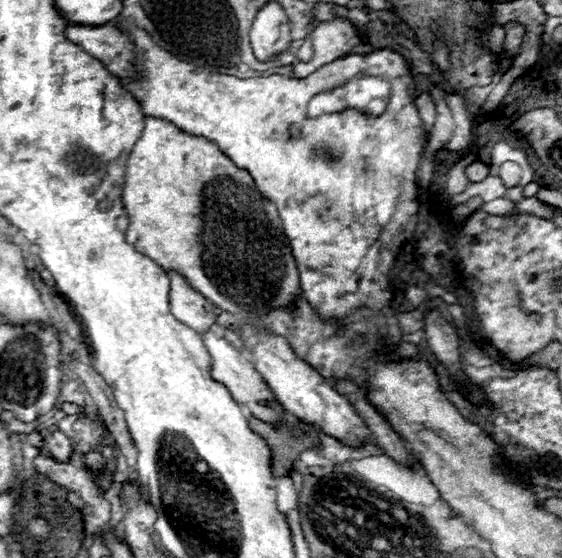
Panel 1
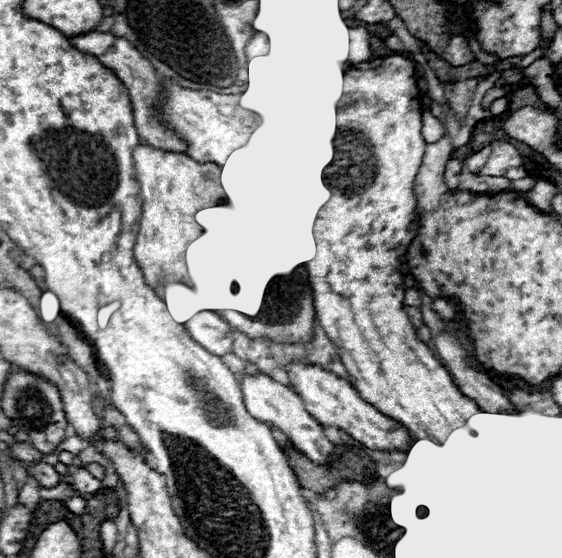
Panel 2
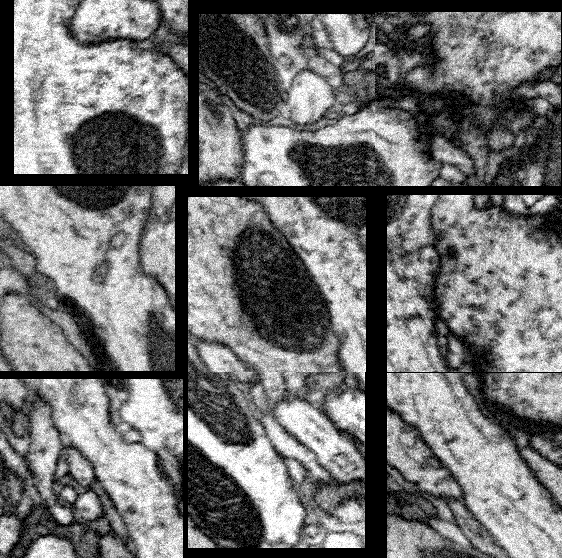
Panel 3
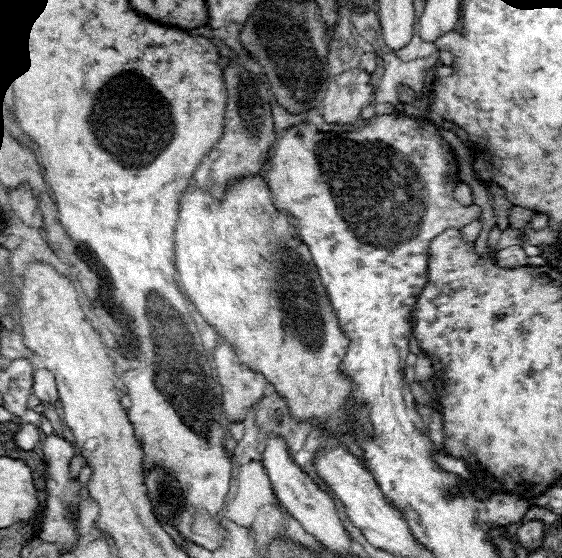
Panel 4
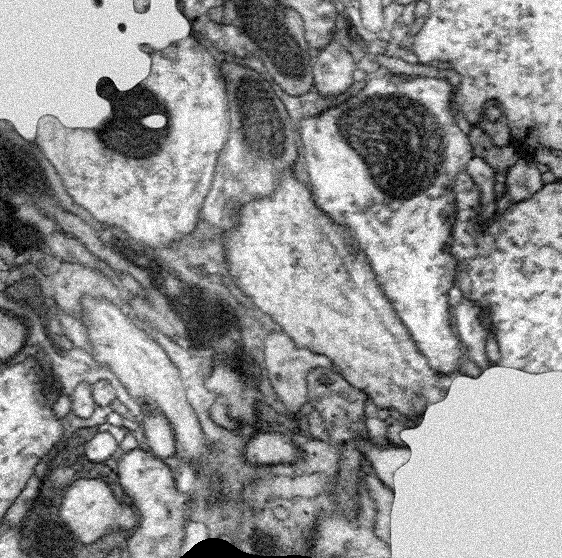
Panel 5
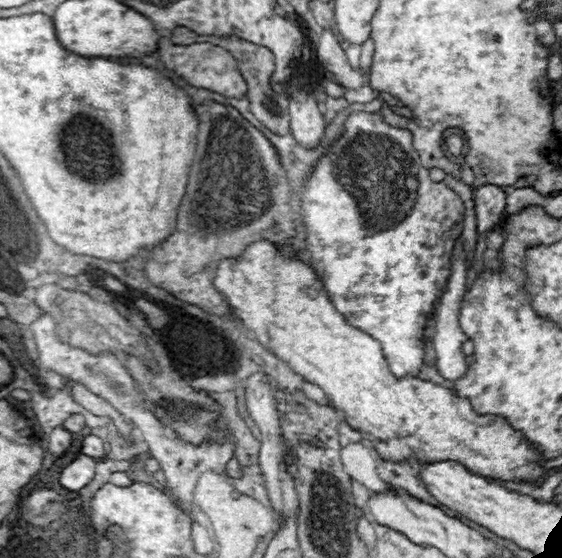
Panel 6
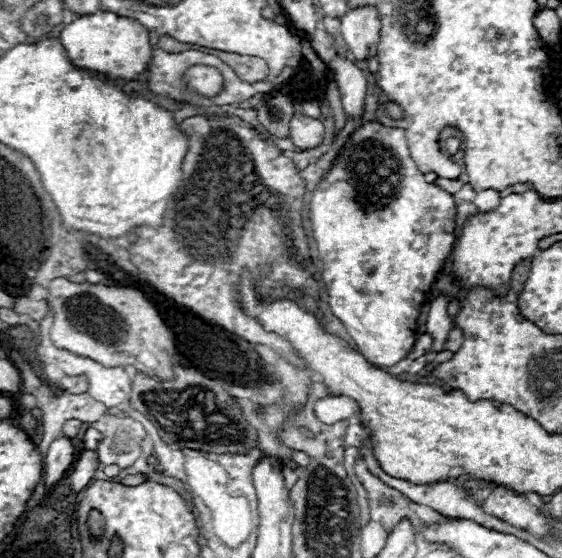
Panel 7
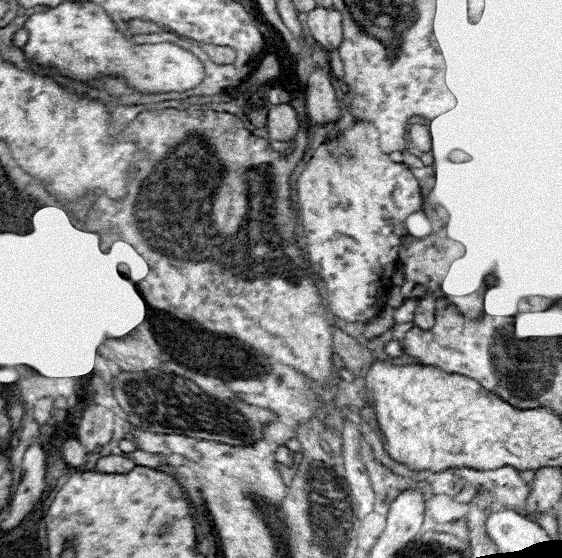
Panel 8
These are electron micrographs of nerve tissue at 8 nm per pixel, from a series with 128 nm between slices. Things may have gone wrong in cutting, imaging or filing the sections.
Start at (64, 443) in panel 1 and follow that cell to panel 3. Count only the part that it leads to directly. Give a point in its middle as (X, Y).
(89, 504)

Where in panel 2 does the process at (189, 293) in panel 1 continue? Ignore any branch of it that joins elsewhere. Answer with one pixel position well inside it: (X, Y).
(208, 328)

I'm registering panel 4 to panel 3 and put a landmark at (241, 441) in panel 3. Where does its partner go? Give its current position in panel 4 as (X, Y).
(205, 444)

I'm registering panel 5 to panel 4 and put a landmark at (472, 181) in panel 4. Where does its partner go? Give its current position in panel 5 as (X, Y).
(472, 105)

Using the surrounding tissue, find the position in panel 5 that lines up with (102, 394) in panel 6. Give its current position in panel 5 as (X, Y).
(127, 359)

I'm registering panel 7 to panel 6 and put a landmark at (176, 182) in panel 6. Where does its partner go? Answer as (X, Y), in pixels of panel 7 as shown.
(176, 181)

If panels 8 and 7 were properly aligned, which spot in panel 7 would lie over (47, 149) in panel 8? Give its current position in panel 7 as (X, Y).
(84, 156)

